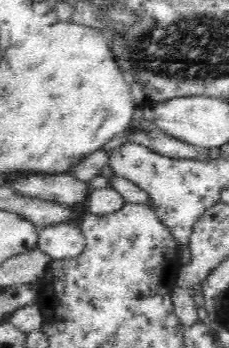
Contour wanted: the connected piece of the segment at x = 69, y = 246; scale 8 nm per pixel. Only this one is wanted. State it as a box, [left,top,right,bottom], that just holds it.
[36,222,86,260]

